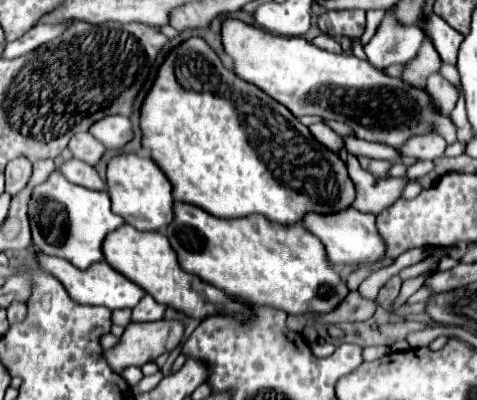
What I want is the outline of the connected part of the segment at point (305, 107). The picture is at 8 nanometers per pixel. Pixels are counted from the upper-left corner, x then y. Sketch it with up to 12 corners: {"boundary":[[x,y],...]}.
{"boundary":[[222,20],[236,76],[392,148],[452,120],[426,90],[302,36]]}

